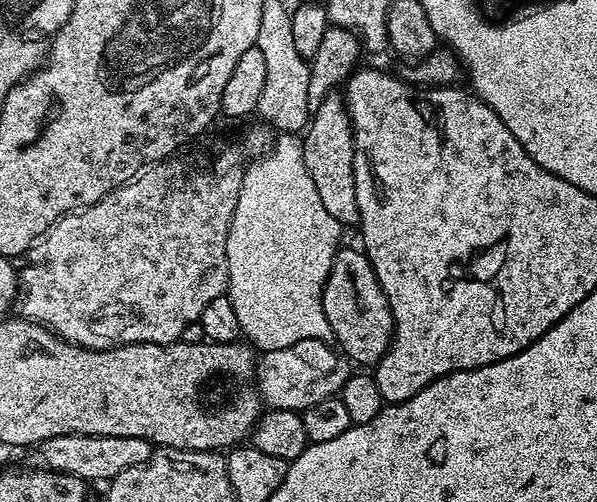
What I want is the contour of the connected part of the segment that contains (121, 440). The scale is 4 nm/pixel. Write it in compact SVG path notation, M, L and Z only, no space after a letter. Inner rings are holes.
M67 434L54 436L35 447L35 465L45 470L57 470L75 478L83 478L85 483L107 483L118 472L126 472L126 468L134 468L138 464L146 464L154 452L151 442L134 436L98 436L97 434Z

